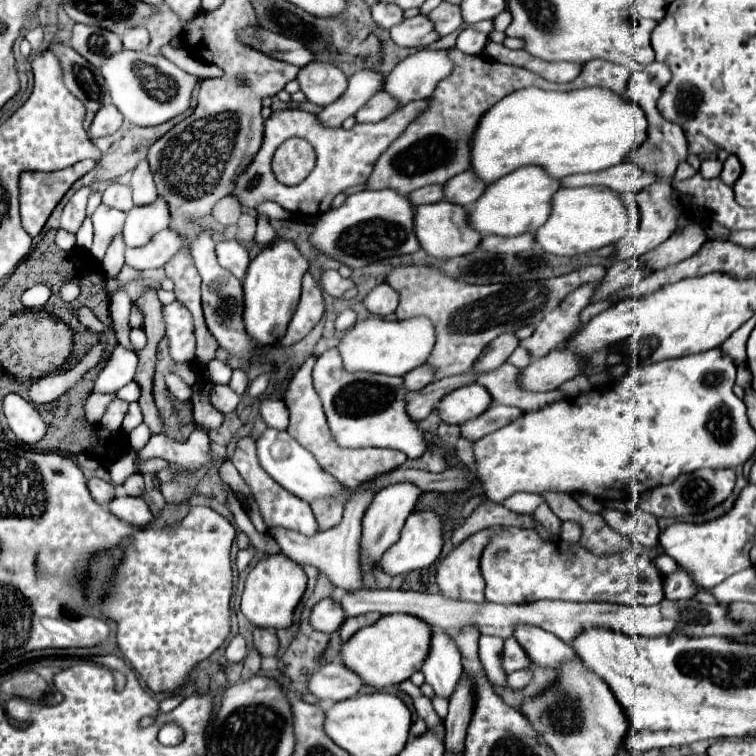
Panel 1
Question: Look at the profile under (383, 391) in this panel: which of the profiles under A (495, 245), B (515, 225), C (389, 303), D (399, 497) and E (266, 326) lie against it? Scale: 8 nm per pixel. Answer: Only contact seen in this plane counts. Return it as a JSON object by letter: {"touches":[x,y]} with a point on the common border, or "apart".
{"A":"apart","B":"apart","C":"apart","D":"apart","E":"apart"}

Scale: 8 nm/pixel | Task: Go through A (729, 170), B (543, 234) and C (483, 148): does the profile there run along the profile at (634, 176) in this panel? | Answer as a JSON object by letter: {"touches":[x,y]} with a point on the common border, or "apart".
{"A":"apart","B":{"touches":[590,185]},"C":{"touches":[593,171]}}

